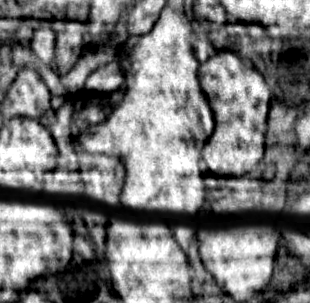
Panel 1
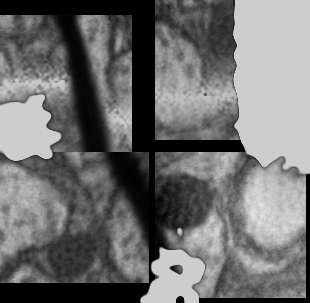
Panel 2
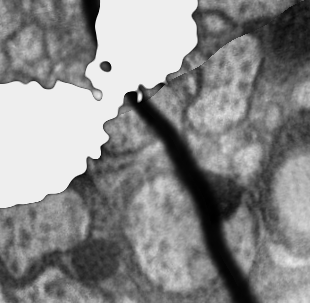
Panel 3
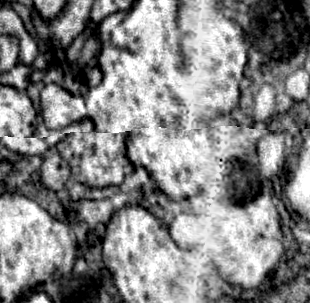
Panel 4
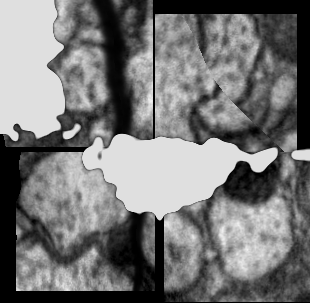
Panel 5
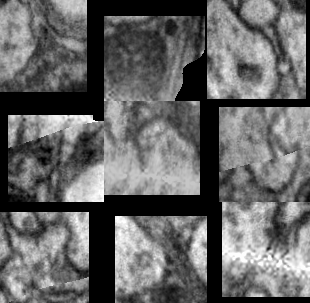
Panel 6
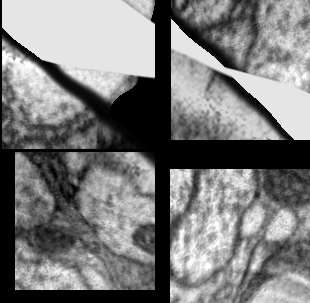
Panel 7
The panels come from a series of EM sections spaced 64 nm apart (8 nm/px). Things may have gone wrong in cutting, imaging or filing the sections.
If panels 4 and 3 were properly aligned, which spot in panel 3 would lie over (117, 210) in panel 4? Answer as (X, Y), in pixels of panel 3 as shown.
(138, 176)

